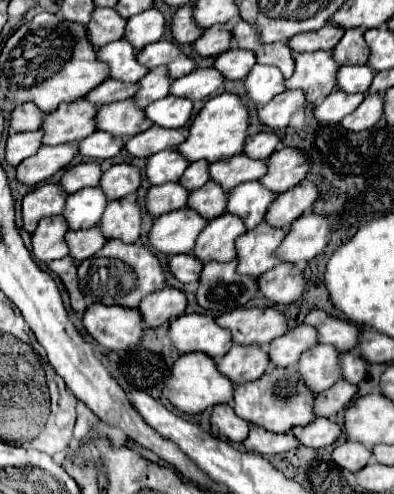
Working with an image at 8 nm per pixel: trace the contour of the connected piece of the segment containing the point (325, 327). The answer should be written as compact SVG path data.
M311 310L305 316L305 324L313 326L317 330L317 342L319 344L331 344L339 352L353 350L355 334L359 334L359 328L355 324L327 316L323 310Z

